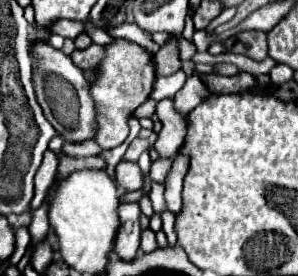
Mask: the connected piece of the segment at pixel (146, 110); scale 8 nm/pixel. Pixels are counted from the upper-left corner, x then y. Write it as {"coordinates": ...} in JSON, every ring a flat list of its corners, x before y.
{"coordinates":[[149,97,145,104,141,104,133,114,135,114,135,117,138,119,141,118,150,118,155,114,156,111,157,102,153,100,151,97]]}

